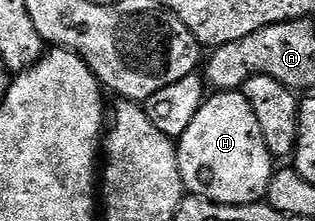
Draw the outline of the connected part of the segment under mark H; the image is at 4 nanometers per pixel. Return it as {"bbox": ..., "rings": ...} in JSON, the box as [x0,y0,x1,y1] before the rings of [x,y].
{"bbox":[176,91,274,205],"rings":[[[243,91],[213,92],[191,120],[190,127],[178,138],[176,154],[182,183],[193,197],[205,197],[216,205],[254,205],[263,202],[268,196],[268,184],[274,172],[274,158],[262,139],[258,115],[254,115],[254,107],[250,107]]]}

